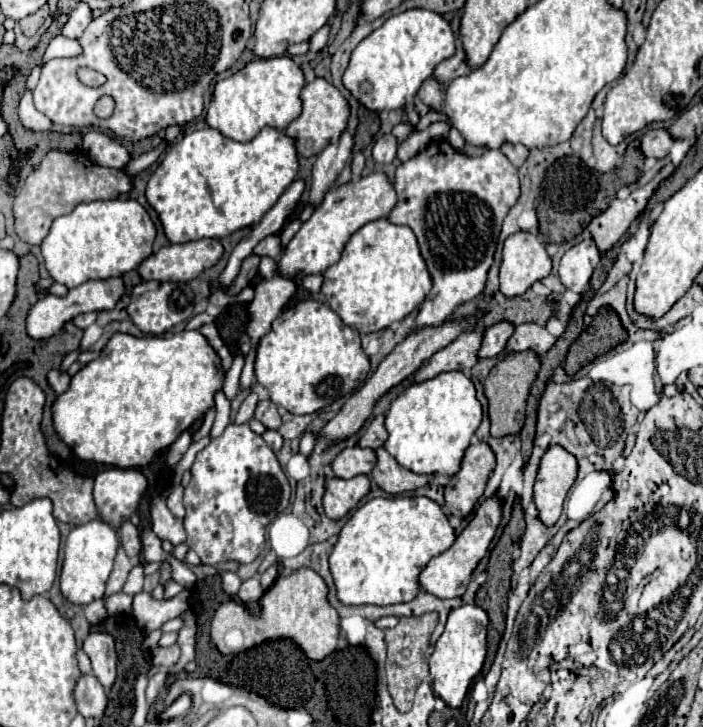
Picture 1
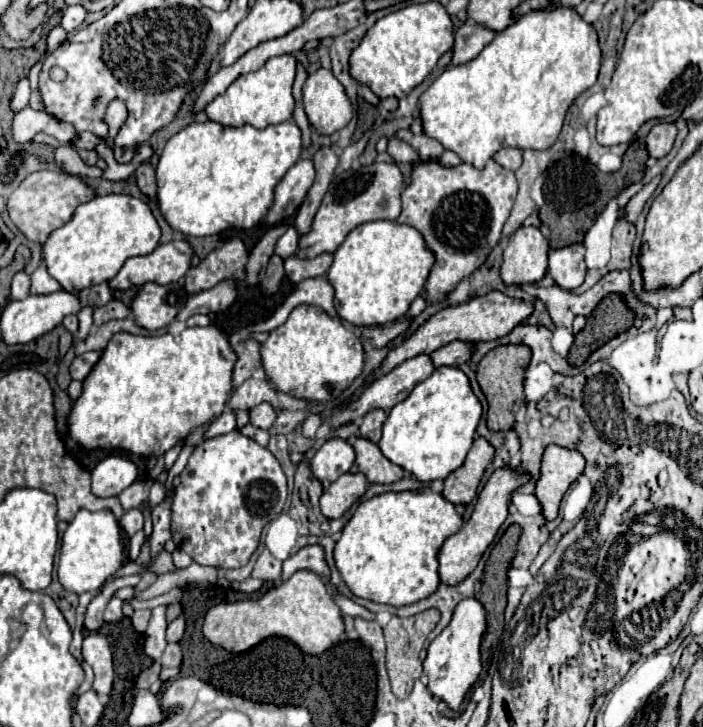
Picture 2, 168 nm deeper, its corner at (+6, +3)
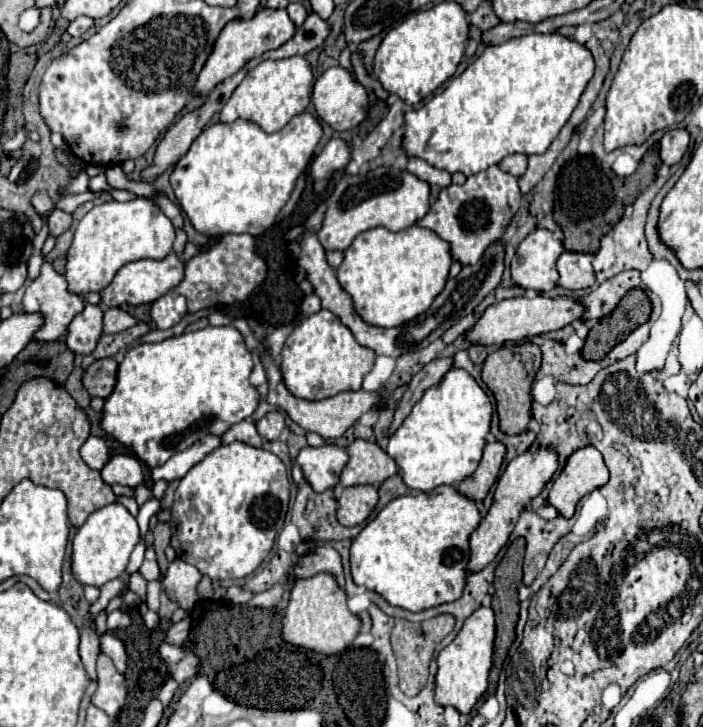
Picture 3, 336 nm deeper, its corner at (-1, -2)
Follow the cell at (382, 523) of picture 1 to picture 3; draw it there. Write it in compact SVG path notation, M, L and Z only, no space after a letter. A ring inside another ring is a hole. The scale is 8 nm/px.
M437 486L435 492L415 492L391 500L351 544L351 574L355 584L381 594L391 606L421 612L463 596L469 562L469 536L479 526L481 514L475 500L459 494L455 486Z

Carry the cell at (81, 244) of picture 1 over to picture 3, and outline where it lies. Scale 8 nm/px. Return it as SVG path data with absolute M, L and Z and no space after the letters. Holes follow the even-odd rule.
M135 198L129 202L111 200L95 206L79 222L75 238L67 250L65 278L69 282L69 290L75 294L101 292L125 264L143 258L163 260L173 252L173 240L175 228L171 220L151 198Z

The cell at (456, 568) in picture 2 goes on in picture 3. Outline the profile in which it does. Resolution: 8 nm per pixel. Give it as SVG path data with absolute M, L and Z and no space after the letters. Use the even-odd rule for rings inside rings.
M551 446L525 450L523 454L519 454L517 458L513 458L507 464L505 472L501 474L501 478L497 482L489 514L483 518L483 522L477 526L477 530L471 534L471 560L467 564L469 572L483 570L483 566L487 566L497 556L497 552L507 544L509 534L513 532L519 514L545 488L545 484L551 480L551 476L555 474L557 468L559 468L559 456Z

